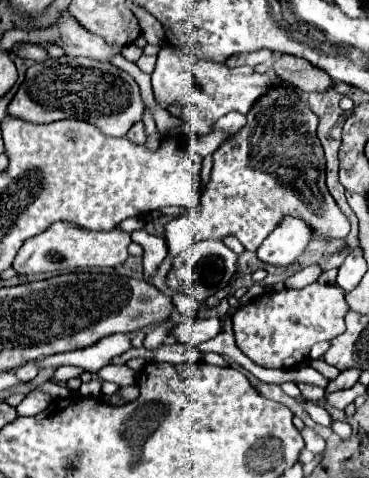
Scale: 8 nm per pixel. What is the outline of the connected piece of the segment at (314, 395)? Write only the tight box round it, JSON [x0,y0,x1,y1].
[296,382,324,402]

